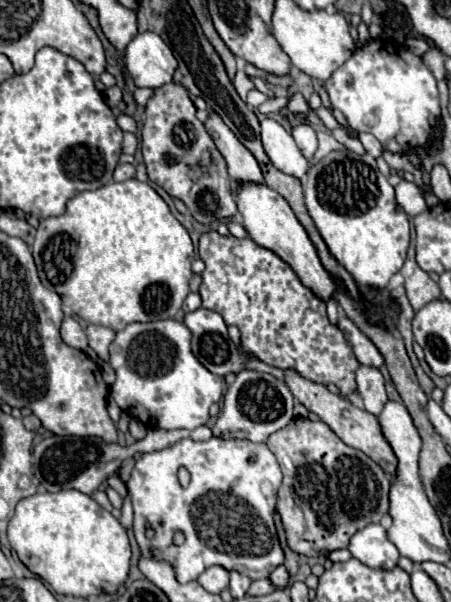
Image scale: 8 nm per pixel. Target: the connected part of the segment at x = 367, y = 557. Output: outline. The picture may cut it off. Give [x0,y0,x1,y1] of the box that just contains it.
[348,524,400,568]

